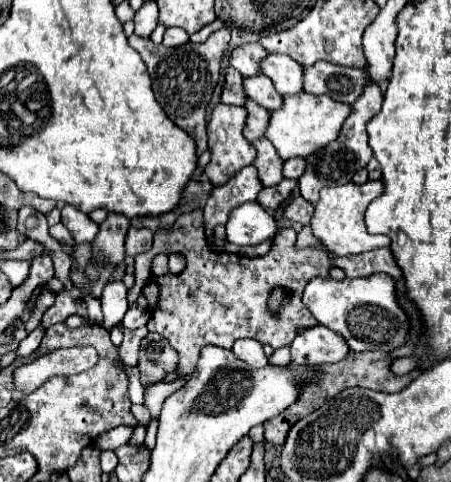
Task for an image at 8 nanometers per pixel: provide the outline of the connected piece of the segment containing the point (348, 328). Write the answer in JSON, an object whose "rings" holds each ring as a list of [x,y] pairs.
{"rings":[[[370,276],[370,280],[342,280],[314,278],[304,290],[302,302],[314,314],[318,324],[340,334],[352,352],[380,350],[392,352],[402,346],[408,336],[406,314],[400,310],[394,296],[394,280],[390,276]]]}

